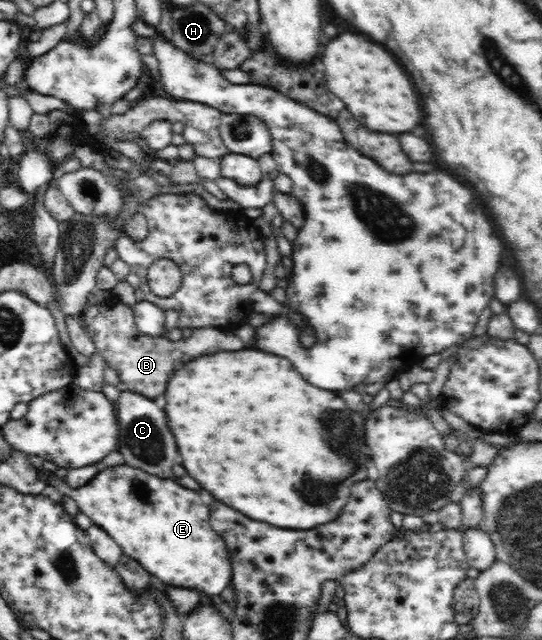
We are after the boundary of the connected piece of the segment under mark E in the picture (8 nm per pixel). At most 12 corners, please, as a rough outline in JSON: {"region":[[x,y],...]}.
{"region":[[133,465],[46,481],[161,585],[220,595],[201,495]]}

